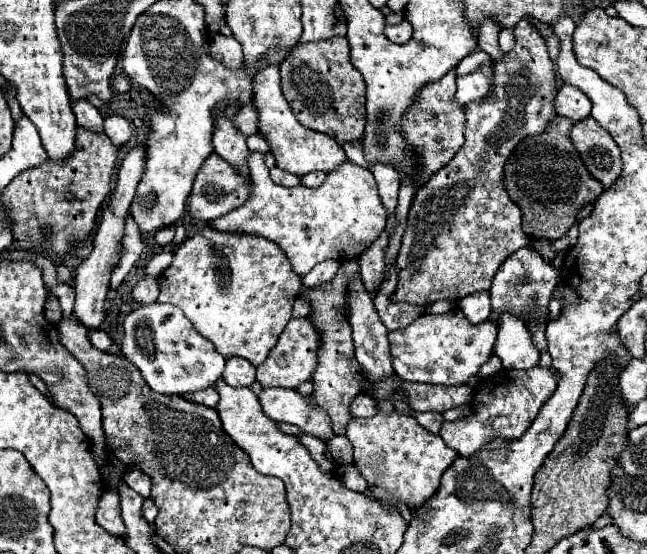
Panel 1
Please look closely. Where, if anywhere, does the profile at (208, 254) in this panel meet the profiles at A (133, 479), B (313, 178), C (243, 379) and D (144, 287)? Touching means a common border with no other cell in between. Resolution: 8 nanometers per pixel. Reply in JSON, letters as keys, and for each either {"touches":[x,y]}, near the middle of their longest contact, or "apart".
{"A":"apart","B":"apart","C":{"touches":[242,358]},"D":{"touches":[159,288]}}

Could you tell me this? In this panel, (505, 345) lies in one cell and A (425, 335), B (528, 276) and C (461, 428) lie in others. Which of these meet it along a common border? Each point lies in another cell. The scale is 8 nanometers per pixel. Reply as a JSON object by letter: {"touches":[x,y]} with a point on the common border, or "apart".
{"A":{"touches":[495,340]},"B":{"touches":[515,317]},"C":{"touches":[520,368]}}

